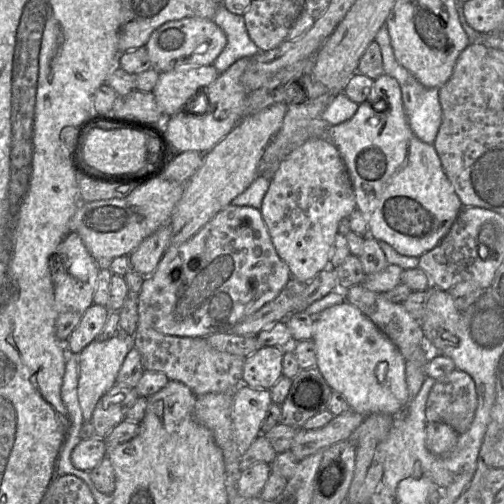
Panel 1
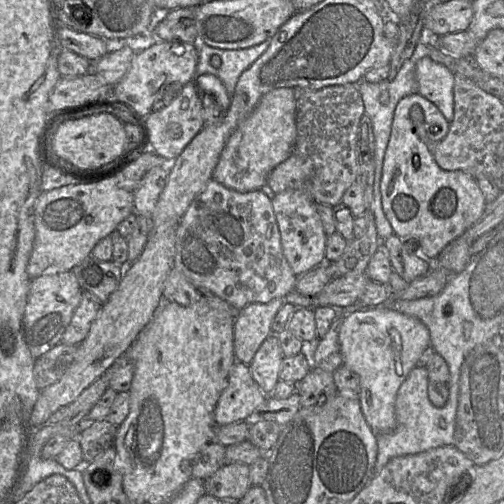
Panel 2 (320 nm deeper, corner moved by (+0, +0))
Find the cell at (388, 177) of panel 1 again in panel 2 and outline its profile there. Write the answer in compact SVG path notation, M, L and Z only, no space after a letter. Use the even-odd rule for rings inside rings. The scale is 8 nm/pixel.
M419 93L407 95L398 102L382 166L382 207L394 234L415 240L419 253L428 260L435 260L451 241L460 237L481 217L486 201L477 180L470 174L458 170L446 171L438 166L427 144L413 129L410 119L413 104L418 104L423 110L430 141L441 141L449 130L450 123L439 108ZM414 155L420 159L417 168L412 162Z

